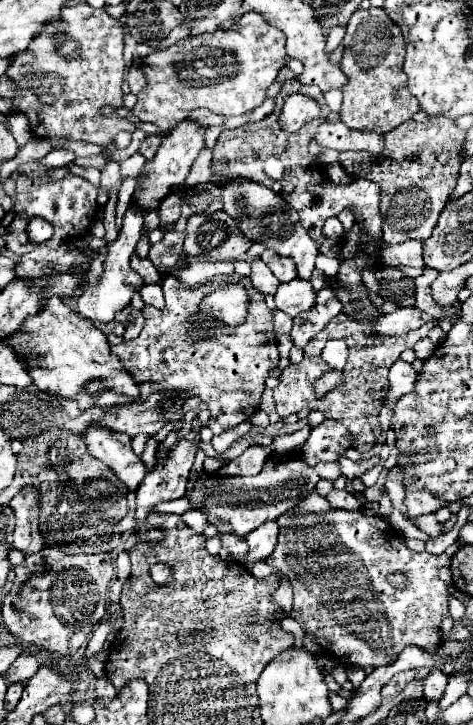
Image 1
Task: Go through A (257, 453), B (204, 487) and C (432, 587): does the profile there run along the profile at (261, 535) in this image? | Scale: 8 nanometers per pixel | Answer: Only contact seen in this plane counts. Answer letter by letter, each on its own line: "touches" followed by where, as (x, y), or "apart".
A: apart
B: touches (260, 525)
C: touches (277, 540)

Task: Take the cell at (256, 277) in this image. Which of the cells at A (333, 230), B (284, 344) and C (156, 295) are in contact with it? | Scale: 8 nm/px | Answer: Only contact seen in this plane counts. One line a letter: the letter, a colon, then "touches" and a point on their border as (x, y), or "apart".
A: apart
B: apart
C: apart

